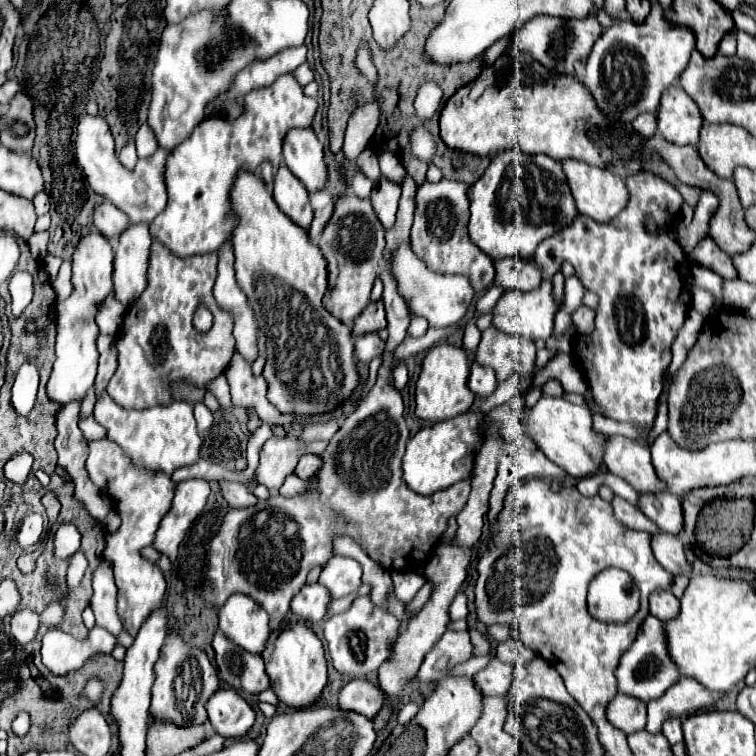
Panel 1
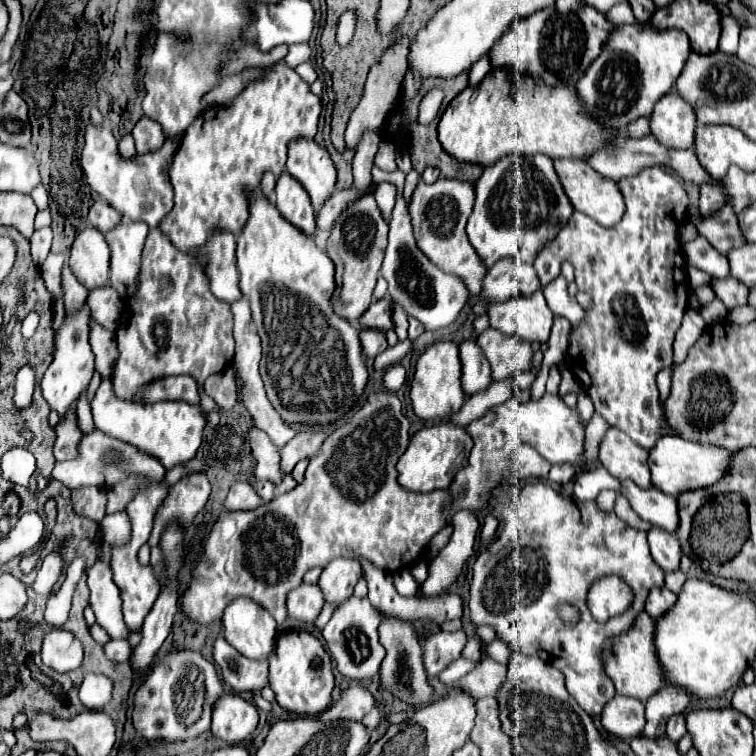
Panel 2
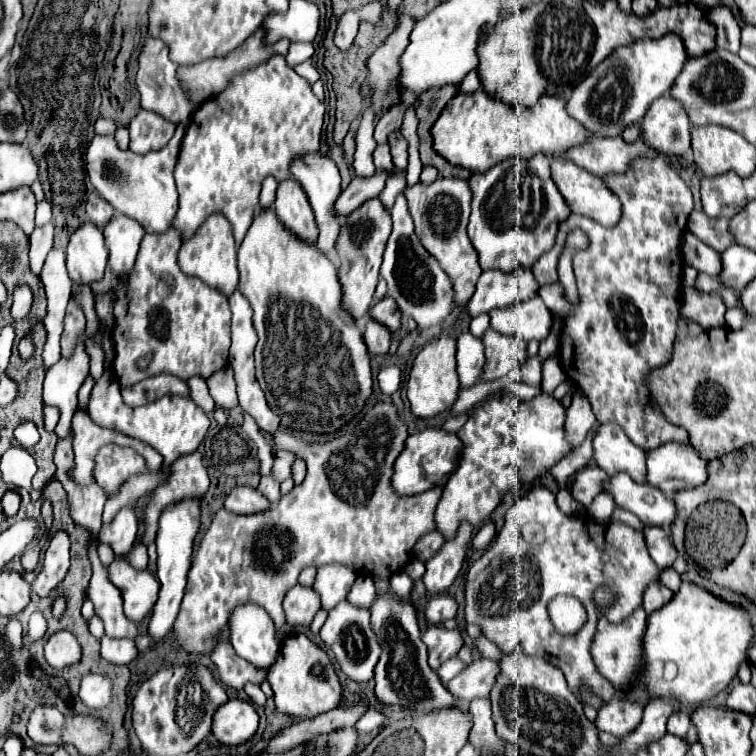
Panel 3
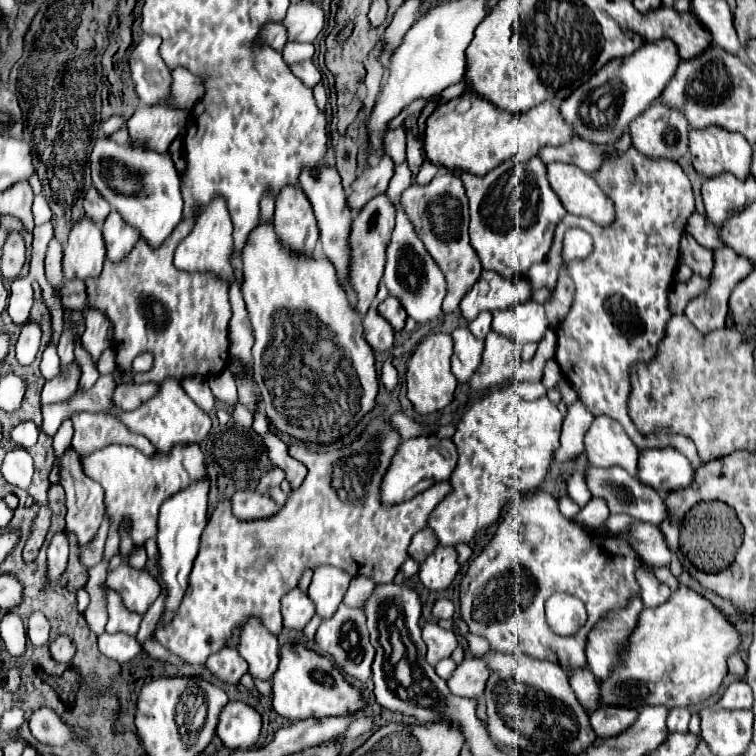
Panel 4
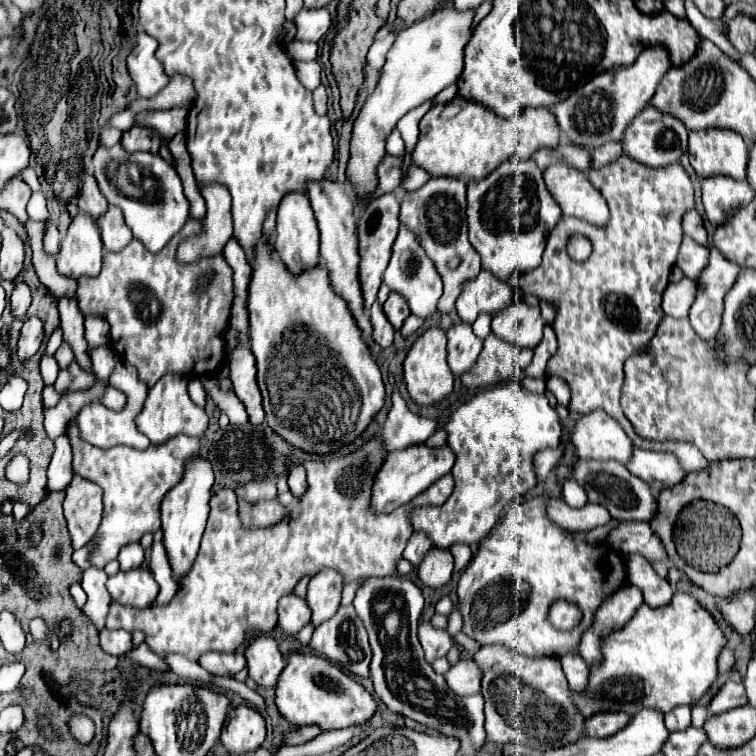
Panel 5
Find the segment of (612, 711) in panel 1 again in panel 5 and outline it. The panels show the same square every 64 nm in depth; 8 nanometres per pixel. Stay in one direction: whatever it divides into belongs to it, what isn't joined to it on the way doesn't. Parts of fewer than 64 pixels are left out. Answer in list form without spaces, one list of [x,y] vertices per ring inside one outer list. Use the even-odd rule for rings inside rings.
[[[598,712],[586,720],[586,730],[588,730],[588,736],[608,738],[620,732],[628,722],[630,722],[630,716],[626,712]]]

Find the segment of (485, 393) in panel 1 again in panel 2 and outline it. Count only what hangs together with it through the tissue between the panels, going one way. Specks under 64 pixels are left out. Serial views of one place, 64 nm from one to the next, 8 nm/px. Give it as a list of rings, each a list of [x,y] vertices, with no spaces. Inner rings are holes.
[[[464,340],[460,344],[460,360],[464,366],[462,386],[466,394],[476,394],[488,390],[492,380],[492,370],[488,360],[482,356],[482,350],[474,340]]]

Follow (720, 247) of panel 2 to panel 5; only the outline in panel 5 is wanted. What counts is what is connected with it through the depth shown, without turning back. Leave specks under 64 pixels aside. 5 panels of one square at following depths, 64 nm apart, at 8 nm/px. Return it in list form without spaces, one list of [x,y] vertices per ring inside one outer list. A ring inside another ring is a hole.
[[[692,212],[686,214],[684,234],[688,234],[692,240],[696,240],[702,246],[708,246],[708,230],[704,228],[704,222],[702,222],[700,214],[692,214]]]

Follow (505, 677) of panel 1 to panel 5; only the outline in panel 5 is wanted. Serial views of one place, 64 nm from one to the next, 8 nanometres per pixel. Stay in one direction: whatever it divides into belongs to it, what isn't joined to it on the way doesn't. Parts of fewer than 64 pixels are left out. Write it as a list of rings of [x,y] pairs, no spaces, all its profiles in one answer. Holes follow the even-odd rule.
[[[464,658],[458,664],[454,664],[444,674],[444,678],[446,678],[448,686],[452,688],[452,692],[458,694],[458,696],[480,694],[480,688],[482,688],[482,668],[472,658]]]

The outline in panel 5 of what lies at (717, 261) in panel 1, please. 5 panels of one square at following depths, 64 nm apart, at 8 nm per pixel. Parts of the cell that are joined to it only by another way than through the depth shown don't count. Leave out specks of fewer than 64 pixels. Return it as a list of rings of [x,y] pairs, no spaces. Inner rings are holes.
[[[684,236],[676,266],[680,266],[684,270],[684,276],[700,278],[704,266],[708,266],[708,248],[700,246],[698,242],[692,242],[692,238]]]

